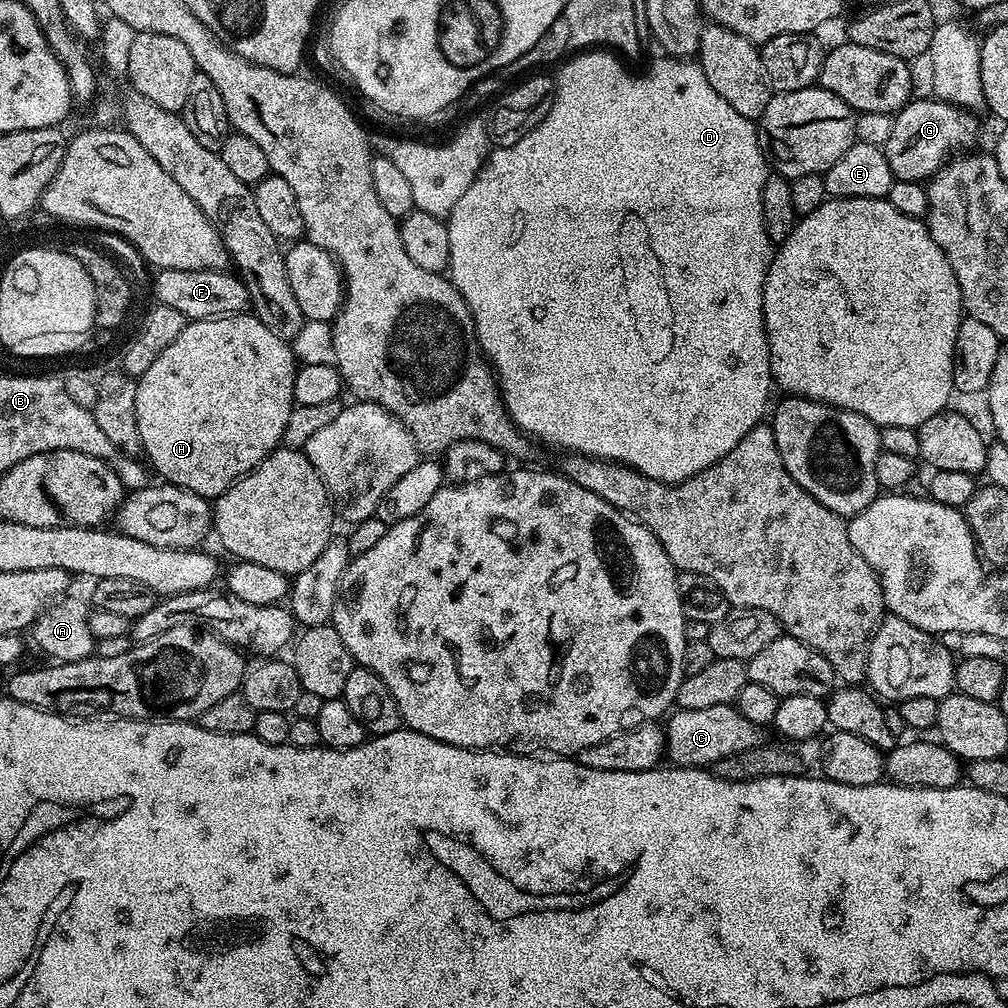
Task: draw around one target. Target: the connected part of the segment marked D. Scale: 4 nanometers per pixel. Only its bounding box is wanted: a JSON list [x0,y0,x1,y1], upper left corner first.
[446,50,774,484]

